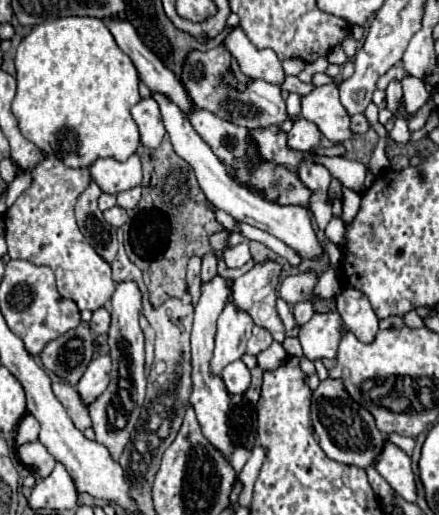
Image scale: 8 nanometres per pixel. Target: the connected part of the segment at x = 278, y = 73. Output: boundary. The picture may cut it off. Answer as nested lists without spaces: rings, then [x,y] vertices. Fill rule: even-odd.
[[[232,27],[232,31],[222,41],[222,47],[238,61],[240,71],[246,77],[264,79],[274,85],[280,85],[284,81],[282,63],[274,51],[254,47],[242,27]]]

